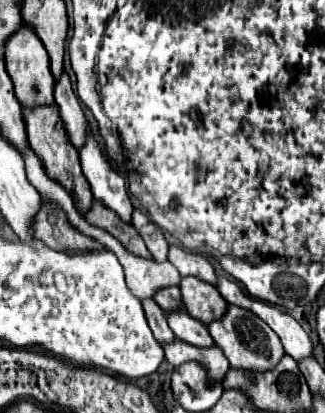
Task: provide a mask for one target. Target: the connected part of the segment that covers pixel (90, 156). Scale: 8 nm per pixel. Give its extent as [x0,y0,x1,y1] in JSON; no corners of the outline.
[78,129,132,221]

